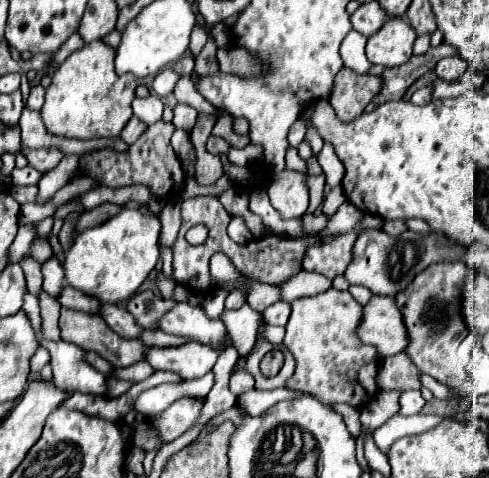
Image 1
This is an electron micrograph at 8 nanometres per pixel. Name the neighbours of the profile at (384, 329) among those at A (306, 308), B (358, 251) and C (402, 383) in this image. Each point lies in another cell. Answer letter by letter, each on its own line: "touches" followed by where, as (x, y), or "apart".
A: touches (361, 338)
B: touches (384, 295)
C: touches (393, 356)

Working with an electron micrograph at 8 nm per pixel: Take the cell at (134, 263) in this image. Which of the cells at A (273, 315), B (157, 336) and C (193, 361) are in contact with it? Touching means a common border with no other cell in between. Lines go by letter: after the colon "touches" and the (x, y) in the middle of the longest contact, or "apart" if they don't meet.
A: apart
B: apart
C: apart

